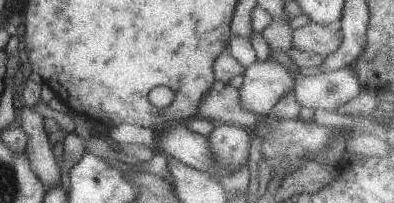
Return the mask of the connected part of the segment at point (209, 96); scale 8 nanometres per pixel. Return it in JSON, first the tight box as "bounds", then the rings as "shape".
{"bounds":[197,79,262,128],"shape":[[[215,79],[208,93],[198,102],[197,113],[215,124],[254,128],[262,116],[258,117],[242,108],[238,96],[239,90]]]}

